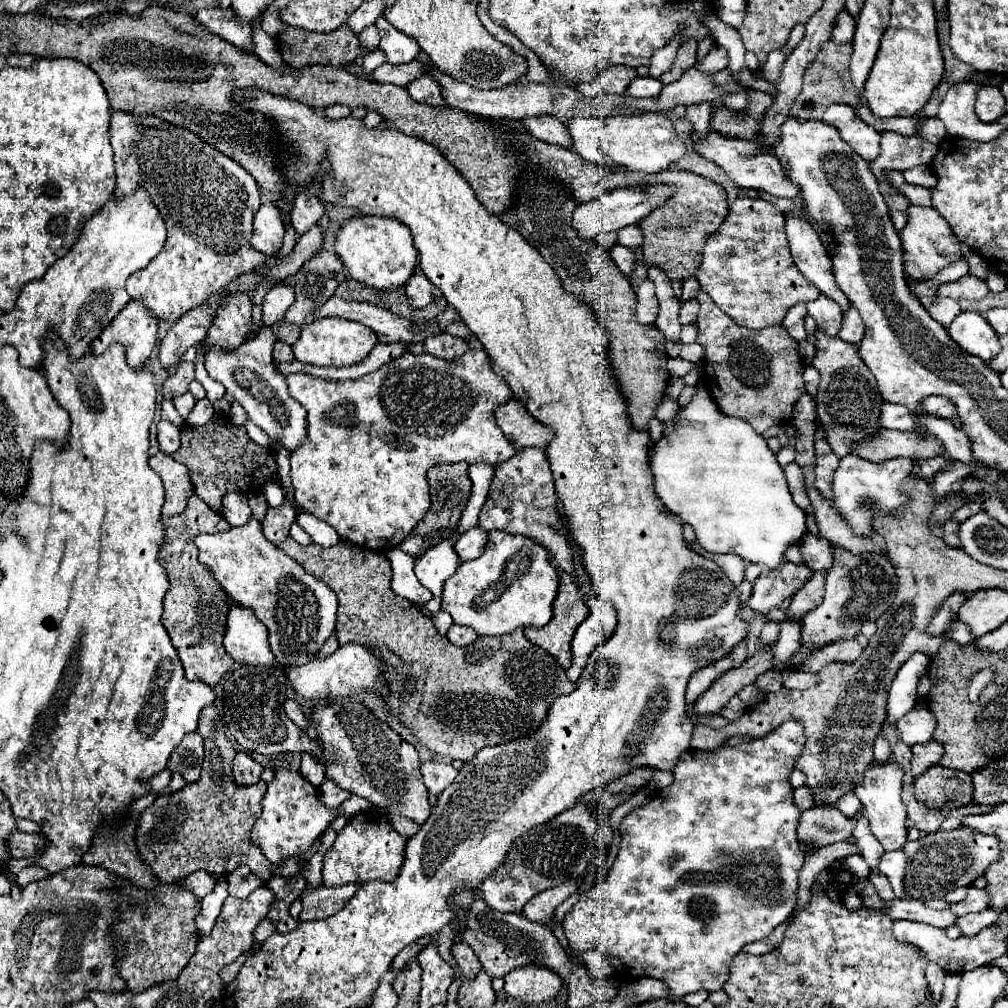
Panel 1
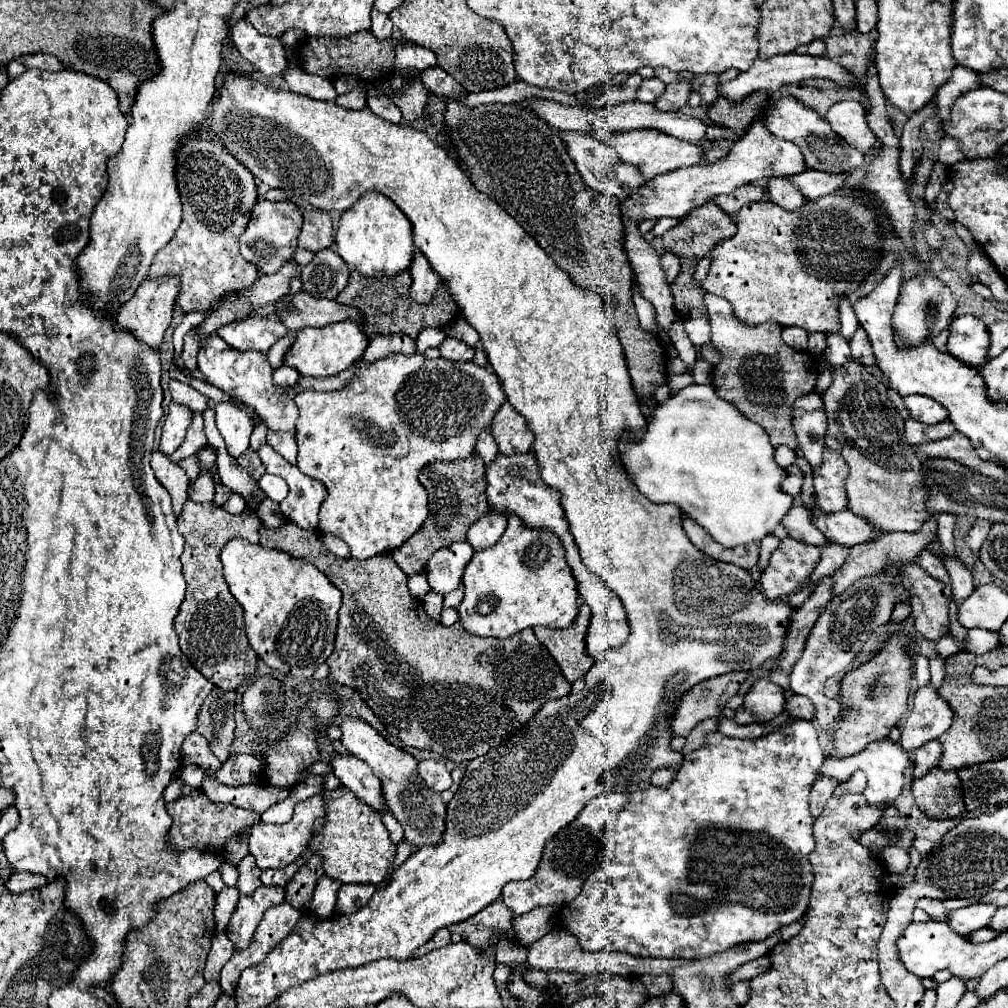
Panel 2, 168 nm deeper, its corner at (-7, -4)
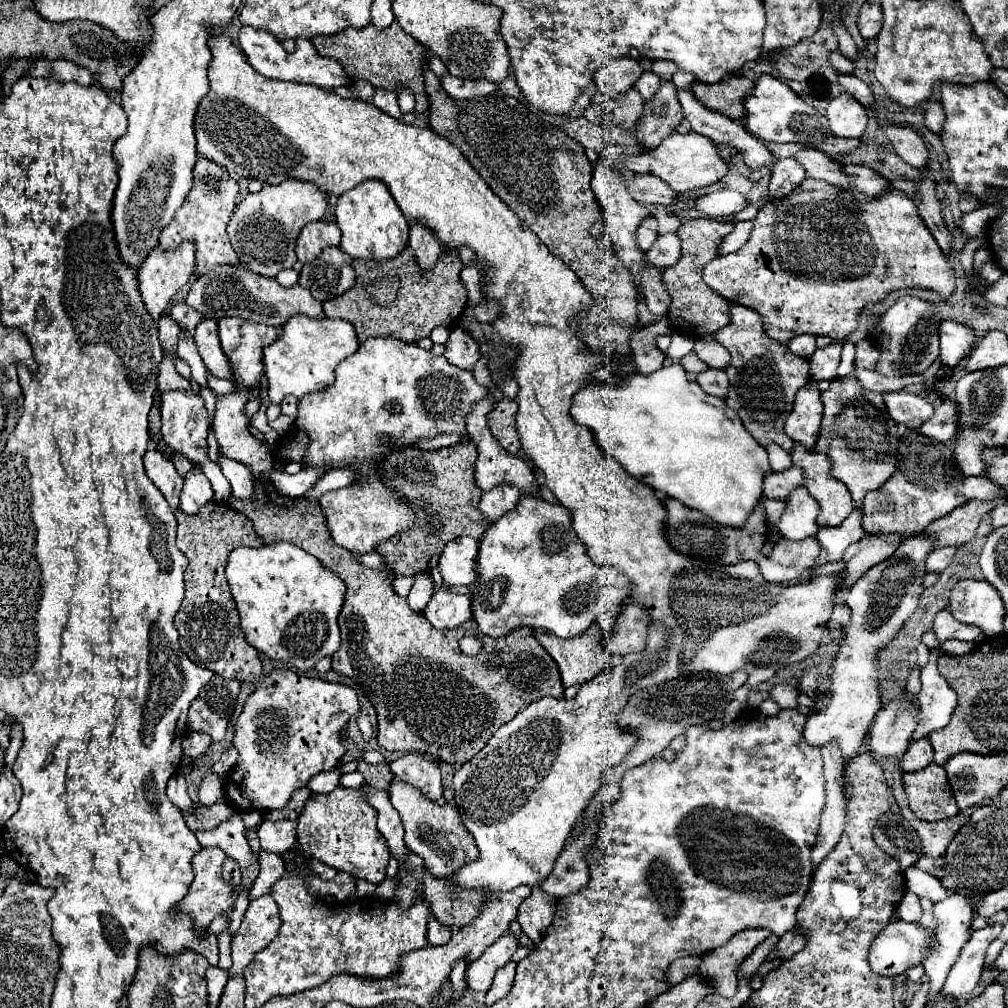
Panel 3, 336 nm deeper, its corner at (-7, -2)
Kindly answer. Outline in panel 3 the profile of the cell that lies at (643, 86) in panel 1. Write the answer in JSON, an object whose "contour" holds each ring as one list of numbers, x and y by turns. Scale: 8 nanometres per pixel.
{"contour":[[645,71,645,73,639,77,639,81,635,83,635,89,641,93,641,97,643,97,645,101,649,101,649,99,657,93,659,83,661,83,659,75,655,75,653,71]]}

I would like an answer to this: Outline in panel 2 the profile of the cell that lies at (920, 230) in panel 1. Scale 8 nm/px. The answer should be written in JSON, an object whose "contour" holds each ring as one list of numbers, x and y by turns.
{"contour":[[921,273,911,279,905,279,901,285,899,303,893,313,893,327,895,327,895,341,901,347,921,343,927,337,935,337,939,331,947,327,949,317,955,311,955,301,951,290,935,275]]}

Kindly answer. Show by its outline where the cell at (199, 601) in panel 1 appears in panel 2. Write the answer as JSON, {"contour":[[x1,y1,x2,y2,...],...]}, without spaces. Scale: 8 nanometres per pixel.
{"contour":[[187,499,183,503,183,515,177,517,179,533,185,537,185,549,181,555,183,575,187,581,187,595,175,617,175,631,179,637,181,651,193,663,205,679,223,691,235,691,249,675,255,673,257,655,247,643,247,633,243,625,243,607,231,595,225,577,221,573,219,551,233,539,243,537,251,543,259,543,261,521,251,509,241,515,231,515,223,507,211,503,195,503]]}

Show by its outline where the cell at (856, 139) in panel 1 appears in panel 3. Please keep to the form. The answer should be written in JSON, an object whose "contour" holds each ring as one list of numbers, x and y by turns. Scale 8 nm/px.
{"contour":[[841,93,831,99,827,107,827,119,835,137,861,137,867,127,867,111,849,93]]}

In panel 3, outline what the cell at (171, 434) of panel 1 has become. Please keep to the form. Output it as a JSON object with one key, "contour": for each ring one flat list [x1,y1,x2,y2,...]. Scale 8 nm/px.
{"contour":[[171,391,171,393,163,393,161,397,161,433,163,433,163,441,173,447,175,451,183,453,189,461,199,463,203,473,207,479,211,481,211,487,215,491,215,499,223,501,225,497,229,497,231,493,231,485,227,481,227,477,221,473,219,465,209,459,209,447,207,436,209,435,209,427,213,423,213,419,209,417,209,411,205,409,205,401,195,393,195,391]]}

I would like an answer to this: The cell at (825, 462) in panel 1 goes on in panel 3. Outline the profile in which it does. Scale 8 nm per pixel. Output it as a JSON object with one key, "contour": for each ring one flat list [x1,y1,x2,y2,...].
{"contour":[[795,443,791,451,791,461,795,467,803,469,805,487,821,505,817,525,839,527,851,513,851,509,855,509,855,505,851,501,851,495,847,493,847,487,829,475,829,457]]}

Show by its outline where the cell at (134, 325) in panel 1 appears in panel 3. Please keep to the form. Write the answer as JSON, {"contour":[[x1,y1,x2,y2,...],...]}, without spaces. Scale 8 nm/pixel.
{"contour":[[183,241,177,249,165,251,159,245,147,255,139,269,139,291,143,295,143,303,151,317,157,321,171,305,173,295,179,291,181,285,185,285,195,269,195,243,193,241]]}

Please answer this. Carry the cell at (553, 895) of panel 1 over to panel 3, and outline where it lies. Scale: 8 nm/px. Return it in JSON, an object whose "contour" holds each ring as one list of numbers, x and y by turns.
{"contour":[[511,933,497,939,479,959,475,959,467,967,465,971,467,987,473,991,489,991,495,971,503,967,507,961,511,961,515,949,517,949,517,939]]}

